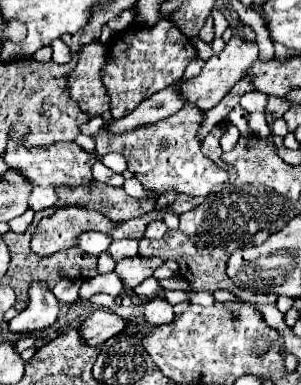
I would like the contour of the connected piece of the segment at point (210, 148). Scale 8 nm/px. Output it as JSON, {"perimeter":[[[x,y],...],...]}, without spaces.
{"perimeter":[[[214,126],[212,130],[210,130],[210,134],[204,138],[204,142],[202,142],[202,152],[206,152],[206,156],[208,158],[212,158],[217,165],[221,165],[223,168],[228,168],[228,164],[226,164],[221,158],[221,146],[218,144],[218,140],[220,140],[220,126]]]}

